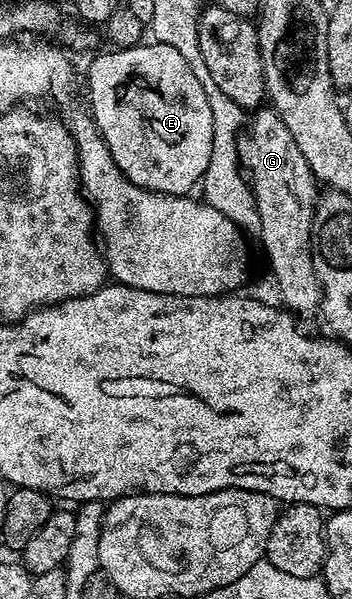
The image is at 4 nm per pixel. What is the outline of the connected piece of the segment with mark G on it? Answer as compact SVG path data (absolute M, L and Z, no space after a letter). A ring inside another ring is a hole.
M259 109L250 116L239 136L239 161L255 195L259 214L257 238L267 250L271 271L279 282L282 306L296 316L311 315L323 305L323 290L317 281L311 256L311 226L315 216L317 180L309 169L293 133L285 129L285 121L273 109Z

